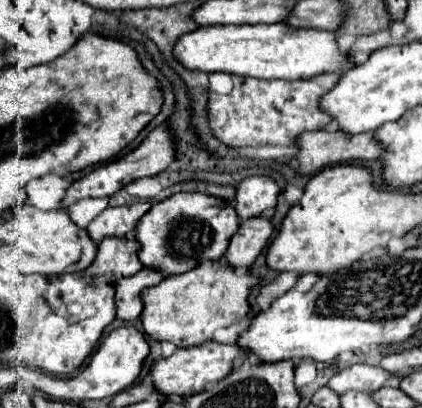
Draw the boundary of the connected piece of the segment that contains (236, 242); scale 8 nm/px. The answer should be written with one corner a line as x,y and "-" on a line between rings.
253,218
253,222
241,222
239,230
233,234
229,248
225,252
225,262
231,268
249,268
259,252
265,248
273,234
273,224
269,218

